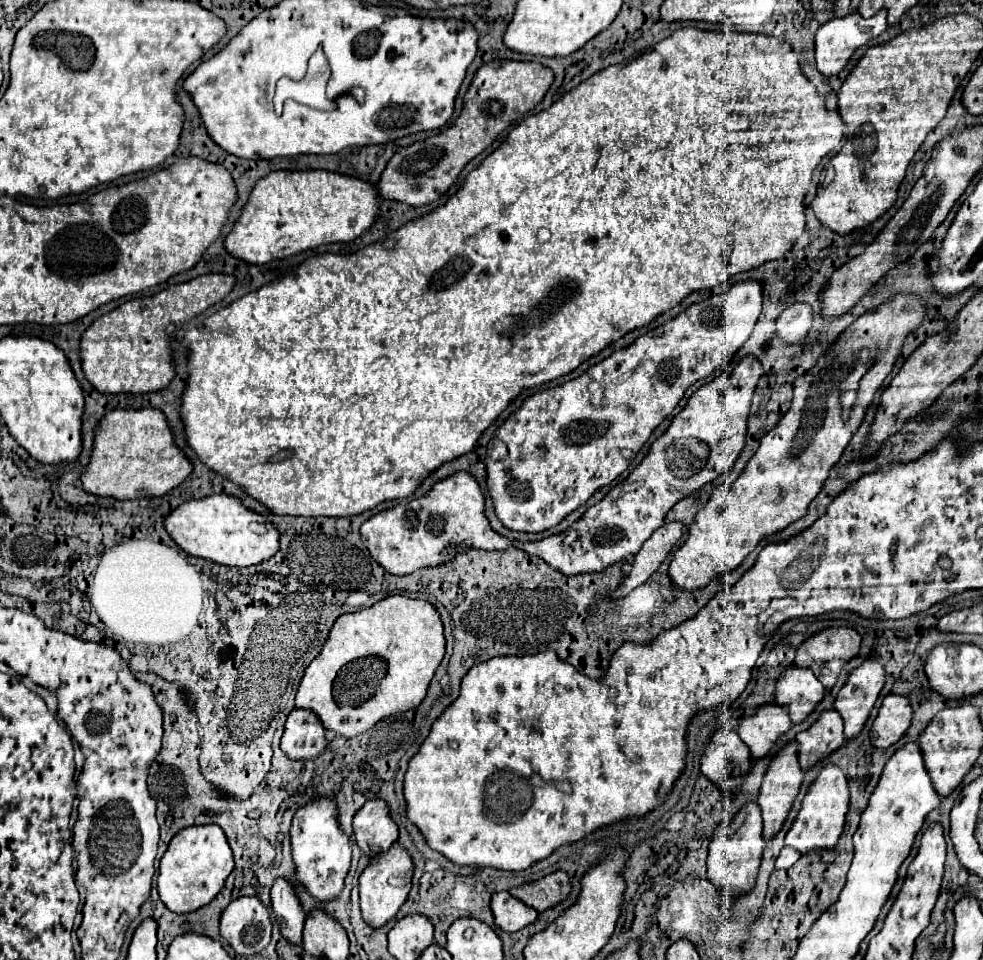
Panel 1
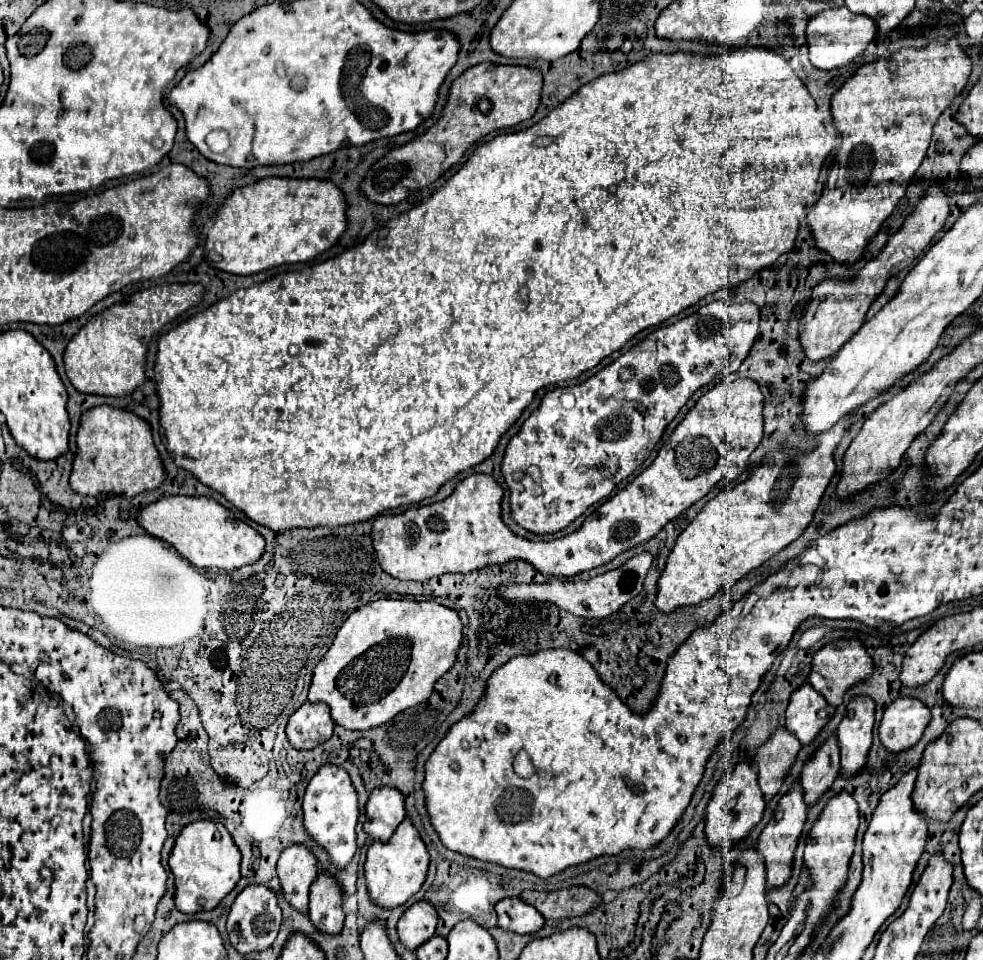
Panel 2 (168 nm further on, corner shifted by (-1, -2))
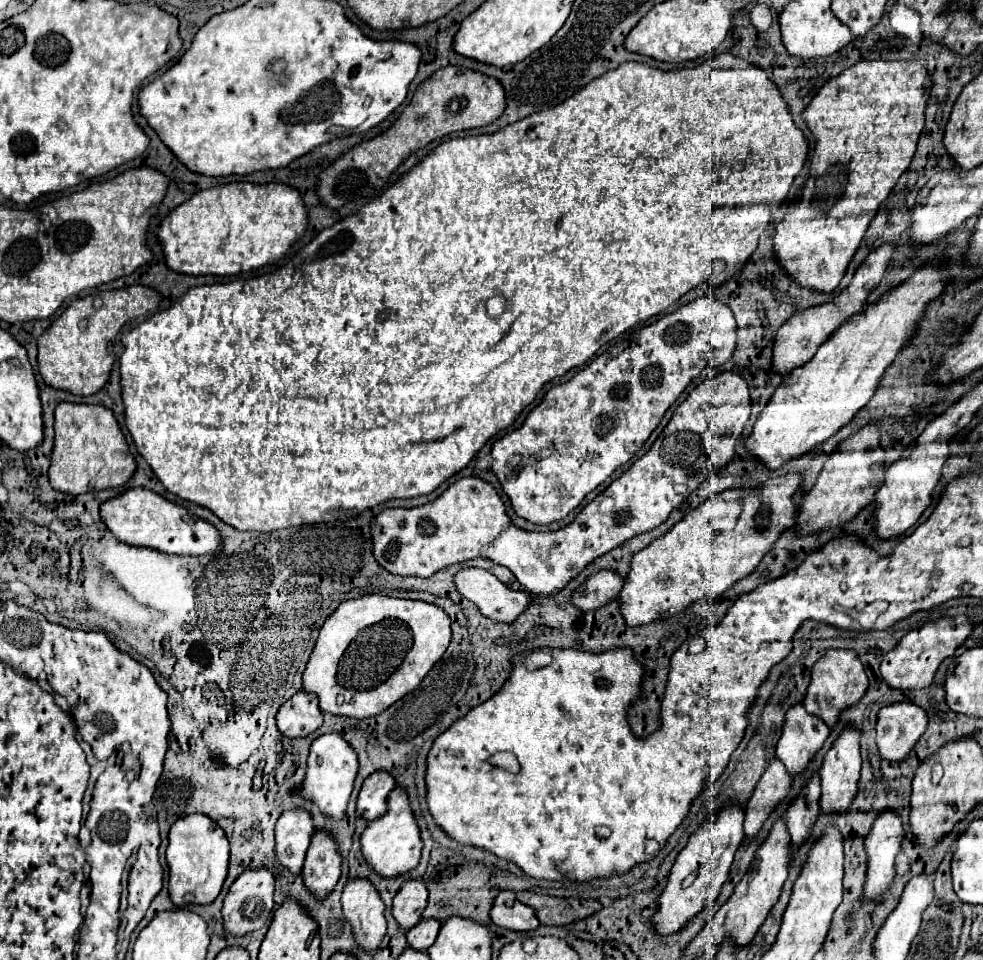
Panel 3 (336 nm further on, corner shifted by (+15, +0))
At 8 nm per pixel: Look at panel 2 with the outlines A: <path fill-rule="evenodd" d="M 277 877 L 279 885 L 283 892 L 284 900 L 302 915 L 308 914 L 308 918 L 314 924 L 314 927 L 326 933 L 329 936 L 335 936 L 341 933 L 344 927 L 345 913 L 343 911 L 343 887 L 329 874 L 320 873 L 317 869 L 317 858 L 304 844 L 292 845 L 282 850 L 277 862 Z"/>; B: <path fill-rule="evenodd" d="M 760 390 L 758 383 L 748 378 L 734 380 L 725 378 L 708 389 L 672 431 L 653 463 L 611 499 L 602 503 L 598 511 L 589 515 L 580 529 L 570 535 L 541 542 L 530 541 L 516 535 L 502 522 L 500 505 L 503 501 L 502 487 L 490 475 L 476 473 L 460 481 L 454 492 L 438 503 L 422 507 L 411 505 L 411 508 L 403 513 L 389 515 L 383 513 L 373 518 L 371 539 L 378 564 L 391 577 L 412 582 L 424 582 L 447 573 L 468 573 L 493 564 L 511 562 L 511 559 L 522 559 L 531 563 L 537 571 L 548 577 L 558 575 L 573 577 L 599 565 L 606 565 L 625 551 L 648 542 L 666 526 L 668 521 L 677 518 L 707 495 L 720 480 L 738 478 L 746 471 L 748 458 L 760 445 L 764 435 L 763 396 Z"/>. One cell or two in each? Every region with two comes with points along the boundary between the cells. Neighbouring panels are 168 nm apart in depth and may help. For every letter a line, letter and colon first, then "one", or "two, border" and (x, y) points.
A: two, border (320, 873), (308, 889), (308, 913)
B: one

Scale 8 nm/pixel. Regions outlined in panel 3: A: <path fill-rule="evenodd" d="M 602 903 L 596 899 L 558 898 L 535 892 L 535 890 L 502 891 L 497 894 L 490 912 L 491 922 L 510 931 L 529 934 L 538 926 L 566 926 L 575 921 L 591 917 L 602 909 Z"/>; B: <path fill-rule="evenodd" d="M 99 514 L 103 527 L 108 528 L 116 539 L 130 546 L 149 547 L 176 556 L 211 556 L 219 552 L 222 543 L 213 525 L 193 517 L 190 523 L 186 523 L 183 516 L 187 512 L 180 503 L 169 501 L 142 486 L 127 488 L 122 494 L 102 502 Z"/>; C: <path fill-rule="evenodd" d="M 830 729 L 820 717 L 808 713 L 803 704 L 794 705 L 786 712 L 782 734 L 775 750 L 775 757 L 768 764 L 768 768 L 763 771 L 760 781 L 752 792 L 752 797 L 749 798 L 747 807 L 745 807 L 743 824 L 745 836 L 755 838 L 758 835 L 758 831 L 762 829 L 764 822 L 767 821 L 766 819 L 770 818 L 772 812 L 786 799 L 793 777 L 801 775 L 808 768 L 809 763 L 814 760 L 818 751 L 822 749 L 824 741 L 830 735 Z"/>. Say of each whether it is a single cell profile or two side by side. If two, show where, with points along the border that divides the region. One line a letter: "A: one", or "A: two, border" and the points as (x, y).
A: two, border (517, 893), (516, 896), (535, 912), (541, 924)
B: one
C: two, border (775, 757), (783, 767), (792, 778)

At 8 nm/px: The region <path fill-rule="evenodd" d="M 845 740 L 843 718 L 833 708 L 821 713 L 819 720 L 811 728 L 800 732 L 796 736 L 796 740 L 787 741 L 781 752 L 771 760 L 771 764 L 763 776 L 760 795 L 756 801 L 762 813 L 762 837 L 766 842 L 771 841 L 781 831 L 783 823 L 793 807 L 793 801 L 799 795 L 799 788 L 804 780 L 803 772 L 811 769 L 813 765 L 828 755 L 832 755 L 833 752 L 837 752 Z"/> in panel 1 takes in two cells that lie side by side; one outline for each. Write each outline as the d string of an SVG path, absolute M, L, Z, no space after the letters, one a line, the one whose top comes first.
M835 708L821 713L811 728L796 736L797 758L803 772L822 761L845 743L843 718Z
M787 741L787 744L778 755L771 760L771 764L763 776L763 781L760 789L760 795L756 803L759 804L759 810L762 813L763 821L763 839L771 841L783 827L789 811L793 807L793 801L795 797L799 795L799 788L803 783L803 770L799 766L799 760L797 758L797 742Z

